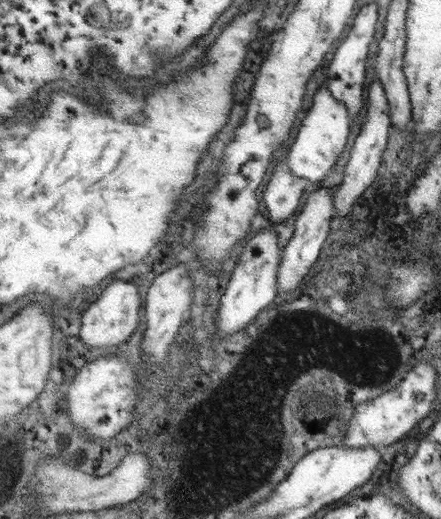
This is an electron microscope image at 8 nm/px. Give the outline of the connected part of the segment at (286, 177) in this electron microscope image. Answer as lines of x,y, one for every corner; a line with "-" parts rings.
286,158
286,164
278,165
275,174
270,181
268,188
263,194
263,202
267,206
268,212
266,216
273,222
286,222
290,220
302,206
302,194
304,194
304,189
306,188
307,181
304,178
295,176
288,166
289,158

